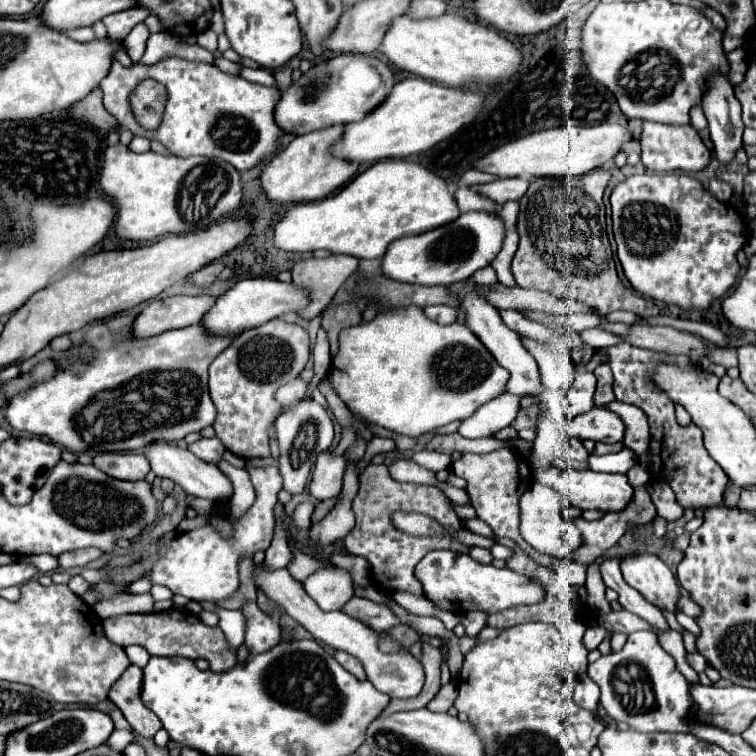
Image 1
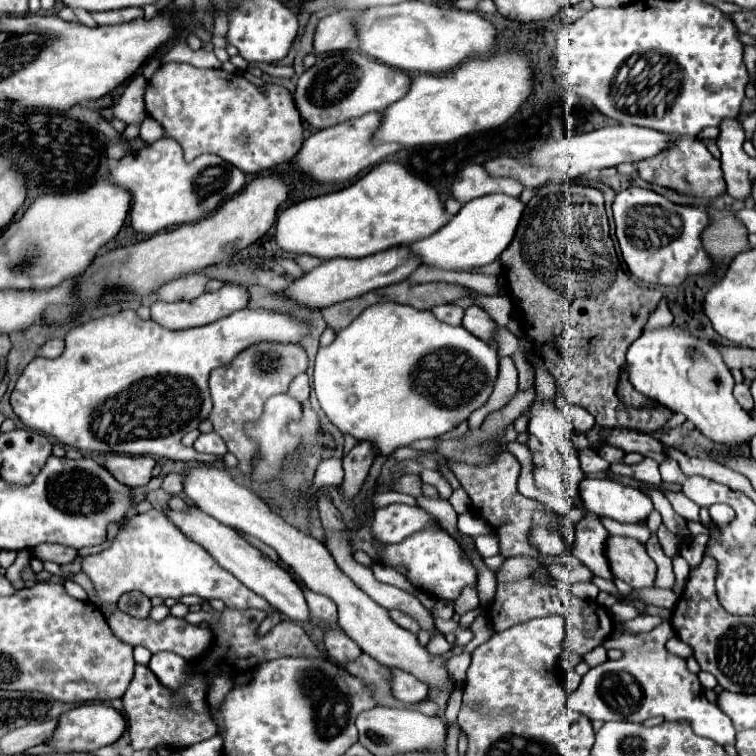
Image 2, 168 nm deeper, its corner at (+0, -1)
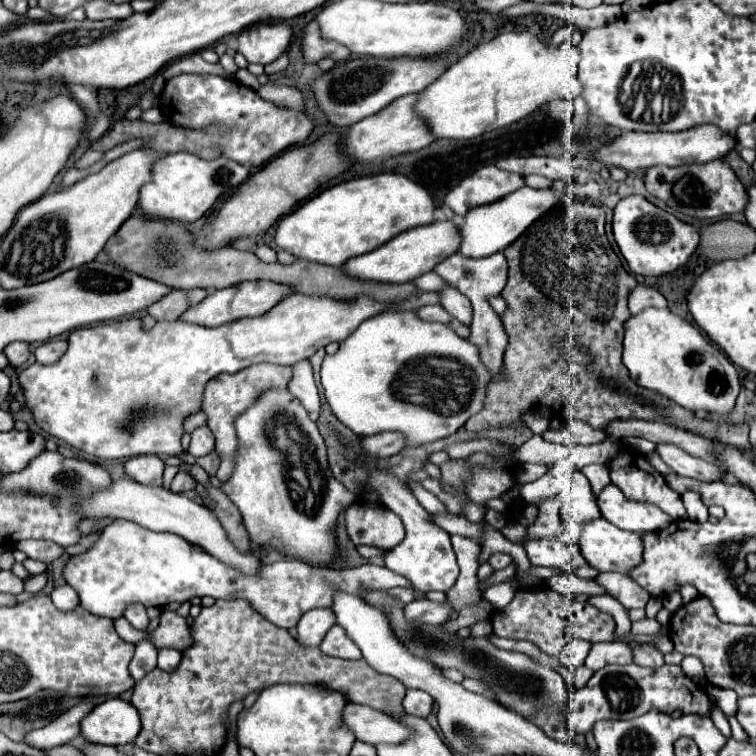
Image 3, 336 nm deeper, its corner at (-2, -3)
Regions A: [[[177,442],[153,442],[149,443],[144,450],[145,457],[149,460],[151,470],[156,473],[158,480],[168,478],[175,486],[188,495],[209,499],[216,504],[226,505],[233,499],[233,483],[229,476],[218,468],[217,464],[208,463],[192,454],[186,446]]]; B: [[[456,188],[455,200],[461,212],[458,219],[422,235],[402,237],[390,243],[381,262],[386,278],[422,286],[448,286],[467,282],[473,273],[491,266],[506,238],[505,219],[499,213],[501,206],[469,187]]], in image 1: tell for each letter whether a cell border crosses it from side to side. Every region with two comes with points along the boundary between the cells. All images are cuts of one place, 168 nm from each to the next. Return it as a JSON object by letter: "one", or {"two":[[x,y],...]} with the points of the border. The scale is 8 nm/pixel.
{"A":"one","B":{"two":[[461,212],[478,209],[498,212]]}}

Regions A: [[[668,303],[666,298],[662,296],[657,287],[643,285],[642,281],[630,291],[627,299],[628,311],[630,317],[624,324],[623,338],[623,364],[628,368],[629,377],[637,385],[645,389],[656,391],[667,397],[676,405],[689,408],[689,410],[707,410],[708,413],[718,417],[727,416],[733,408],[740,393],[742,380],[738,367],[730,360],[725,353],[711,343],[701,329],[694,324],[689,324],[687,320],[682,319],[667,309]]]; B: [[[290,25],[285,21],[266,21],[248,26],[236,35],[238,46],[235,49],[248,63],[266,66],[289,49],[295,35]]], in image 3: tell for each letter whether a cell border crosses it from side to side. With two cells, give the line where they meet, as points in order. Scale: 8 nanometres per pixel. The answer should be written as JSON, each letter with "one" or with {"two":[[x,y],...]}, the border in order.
{"A":{"two":[[666,308],[648,306],[631,315]]},"B":"one"}

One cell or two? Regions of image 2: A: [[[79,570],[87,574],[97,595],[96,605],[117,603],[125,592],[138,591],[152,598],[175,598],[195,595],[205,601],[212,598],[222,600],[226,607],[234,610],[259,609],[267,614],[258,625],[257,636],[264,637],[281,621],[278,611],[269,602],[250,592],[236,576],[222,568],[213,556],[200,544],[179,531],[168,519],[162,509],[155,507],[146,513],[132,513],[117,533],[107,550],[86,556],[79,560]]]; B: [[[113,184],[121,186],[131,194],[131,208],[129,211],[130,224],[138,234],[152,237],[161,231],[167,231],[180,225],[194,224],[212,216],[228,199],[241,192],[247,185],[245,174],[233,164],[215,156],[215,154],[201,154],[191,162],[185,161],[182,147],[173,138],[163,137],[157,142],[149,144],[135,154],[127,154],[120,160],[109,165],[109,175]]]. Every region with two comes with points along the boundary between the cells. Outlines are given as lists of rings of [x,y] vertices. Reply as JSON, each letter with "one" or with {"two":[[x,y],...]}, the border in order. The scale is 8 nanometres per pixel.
{"A":"one","B":"one"}

